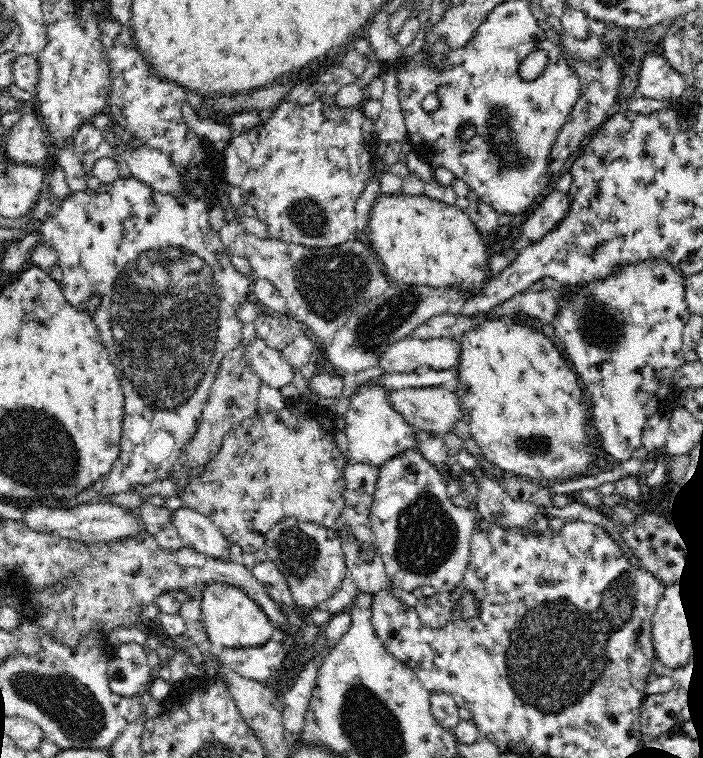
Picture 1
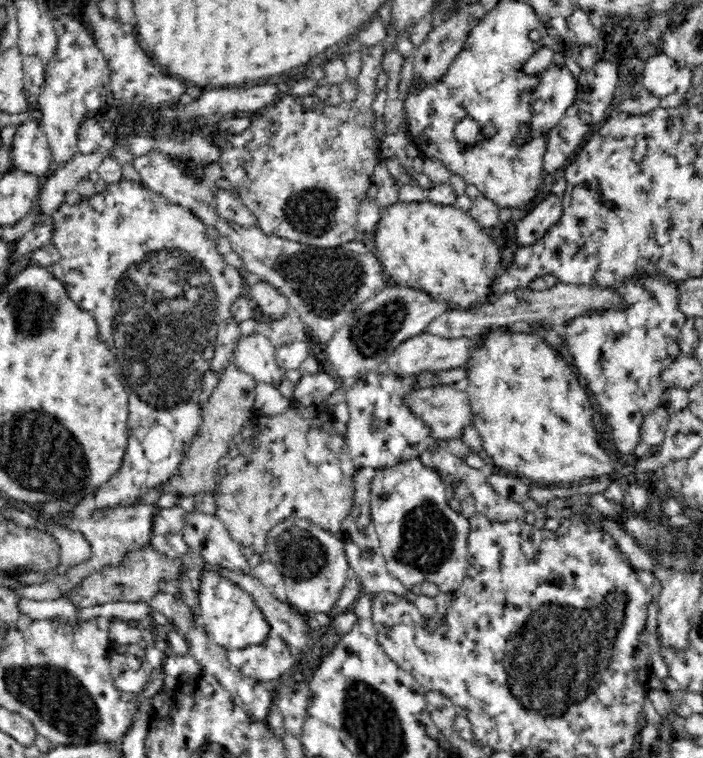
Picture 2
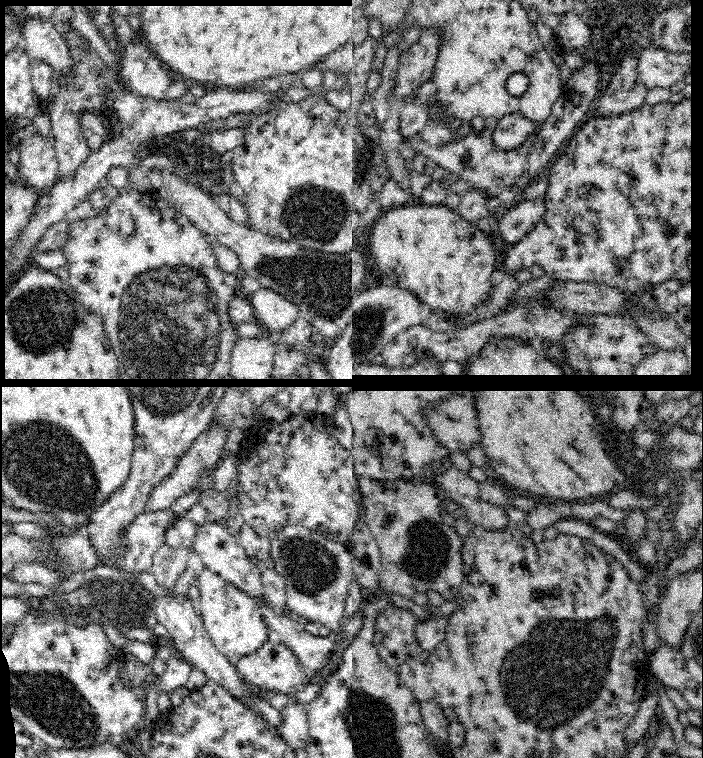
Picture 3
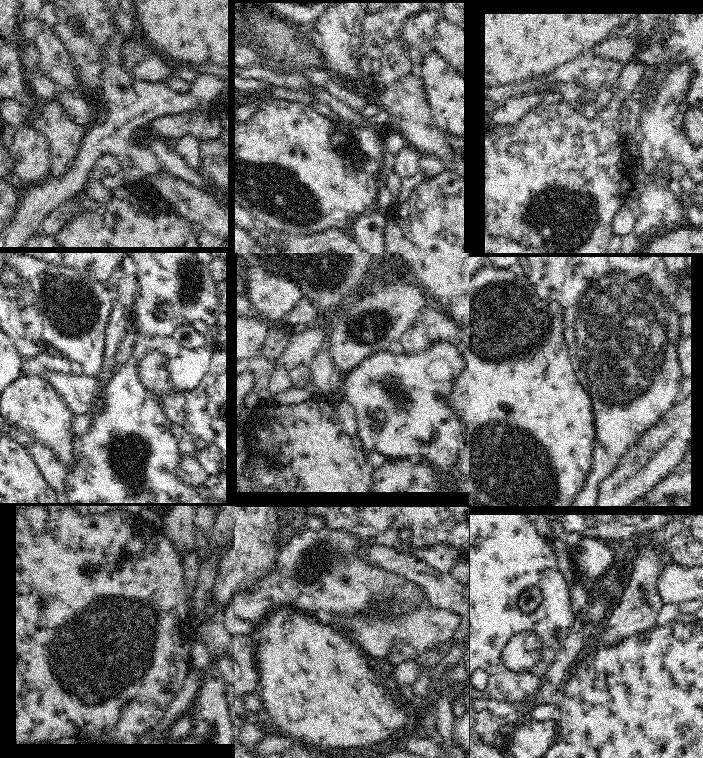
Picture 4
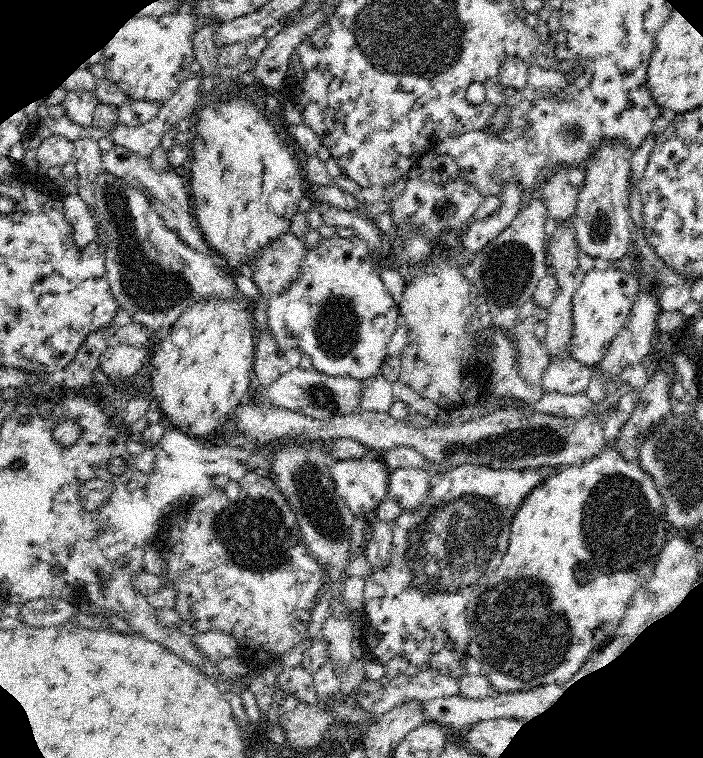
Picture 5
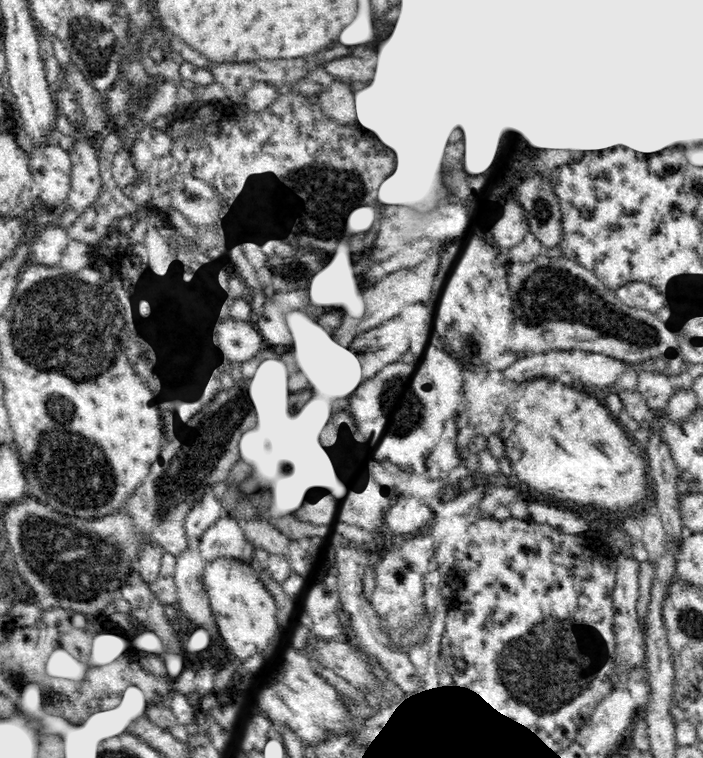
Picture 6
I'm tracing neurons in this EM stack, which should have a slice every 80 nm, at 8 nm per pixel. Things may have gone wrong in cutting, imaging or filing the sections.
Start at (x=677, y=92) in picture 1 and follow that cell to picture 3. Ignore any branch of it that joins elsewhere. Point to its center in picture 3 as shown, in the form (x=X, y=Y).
(x=657, y=68)

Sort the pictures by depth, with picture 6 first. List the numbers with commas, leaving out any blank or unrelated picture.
6, 5, 4, 3, 2, 1

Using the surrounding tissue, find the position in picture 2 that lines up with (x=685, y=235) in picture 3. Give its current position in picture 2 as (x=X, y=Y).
(x=698, y=239)

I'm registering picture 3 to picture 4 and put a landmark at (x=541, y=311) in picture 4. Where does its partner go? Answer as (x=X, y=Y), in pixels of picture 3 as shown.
(x=89, y=313)

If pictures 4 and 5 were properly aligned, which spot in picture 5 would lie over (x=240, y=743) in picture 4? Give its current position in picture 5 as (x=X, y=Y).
(x=342, y=214)

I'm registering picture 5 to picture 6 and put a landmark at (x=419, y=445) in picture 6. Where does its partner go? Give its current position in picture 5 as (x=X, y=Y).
(x=346, y=275)

